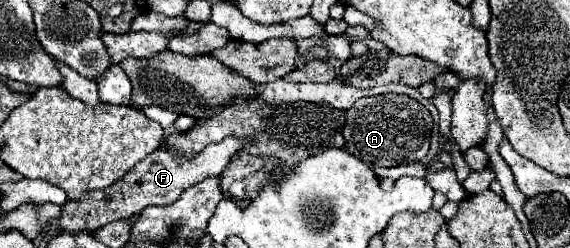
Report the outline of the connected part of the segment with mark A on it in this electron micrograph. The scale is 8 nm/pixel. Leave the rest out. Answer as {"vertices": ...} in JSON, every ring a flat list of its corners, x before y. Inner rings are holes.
{"vertices":[[391,92,391,94,379,94,373,98,357,100,353,108,347,110,343,138,345,138,345,148,359,160,367,162,369,166,375,166,373,170,379,178,389,176,393,180,399,180,403,176,419,178,423,176,433,190,443,192,451,202,461,202,465,198,465,188,457,182,455,170,441,170,435,174,427,174,427,168,419,164,419,160,423,160,429,150,431,128,433,128,433,118,421,102,409,96,399,96]]}

